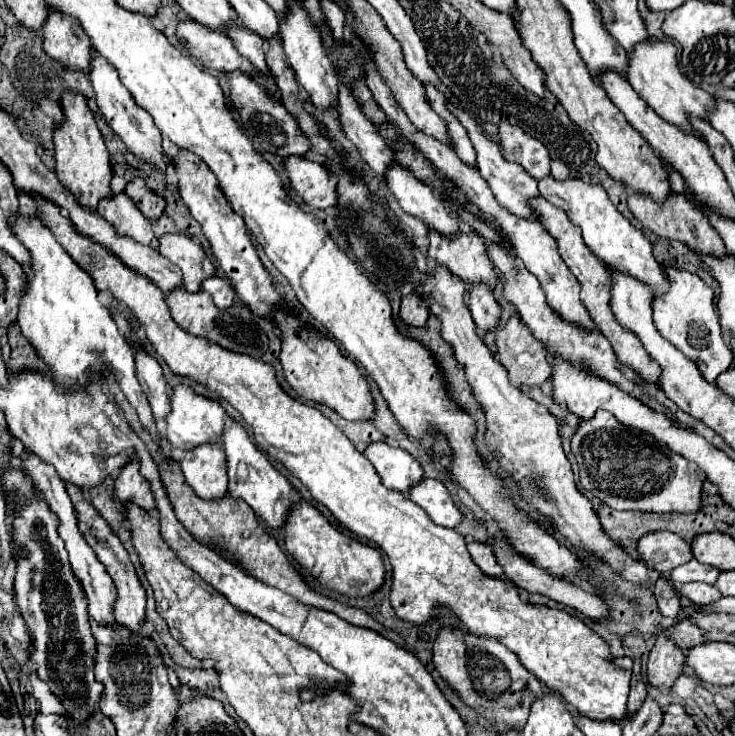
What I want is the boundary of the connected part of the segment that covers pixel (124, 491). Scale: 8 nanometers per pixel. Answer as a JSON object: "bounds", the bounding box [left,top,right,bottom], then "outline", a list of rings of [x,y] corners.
{"bounds":[115,458,155,510],"outline":[[[133,458],[129,464],[125,464],[119,478],[115,480],[115,498],[121,500],[121,502],[133,502],[133,504],[141,506],[143,510],[153,510],[155,508],[151,486],[139,474],[137,458]]]}

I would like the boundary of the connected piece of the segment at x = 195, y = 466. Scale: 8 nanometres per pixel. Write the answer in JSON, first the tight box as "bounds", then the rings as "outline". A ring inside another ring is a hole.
{"bounds":[181,442,227,500],"outline":[[[205,442],[187,450],[181,460],[181,470],[199,498],[213,500],[227,494],[227,464],[219,444]]]}

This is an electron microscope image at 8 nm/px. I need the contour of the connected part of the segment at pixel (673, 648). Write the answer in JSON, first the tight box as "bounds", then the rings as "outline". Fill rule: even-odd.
{"bounds":[649,630,685,692],"outline":[[[661,630],[657,632],[655,646],[649,654],[649,680],[661,690],[669,692],[673,682],[677,680],[677,674],[681,674],[681,664],[685,662],[683,650],[669,640],[669,636]]]}

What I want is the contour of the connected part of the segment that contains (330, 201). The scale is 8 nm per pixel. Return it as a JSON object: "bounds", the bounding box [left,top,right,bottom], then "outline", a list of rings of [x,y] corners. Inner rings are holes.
{"bounds":[285,156,337,208],"outline":[[[291,156],[285,162],[287,176],[297,194],[311,208],[331,208],[337,206],[337,176],[327,170],[327,166],[319,160],[297,158]]]}

